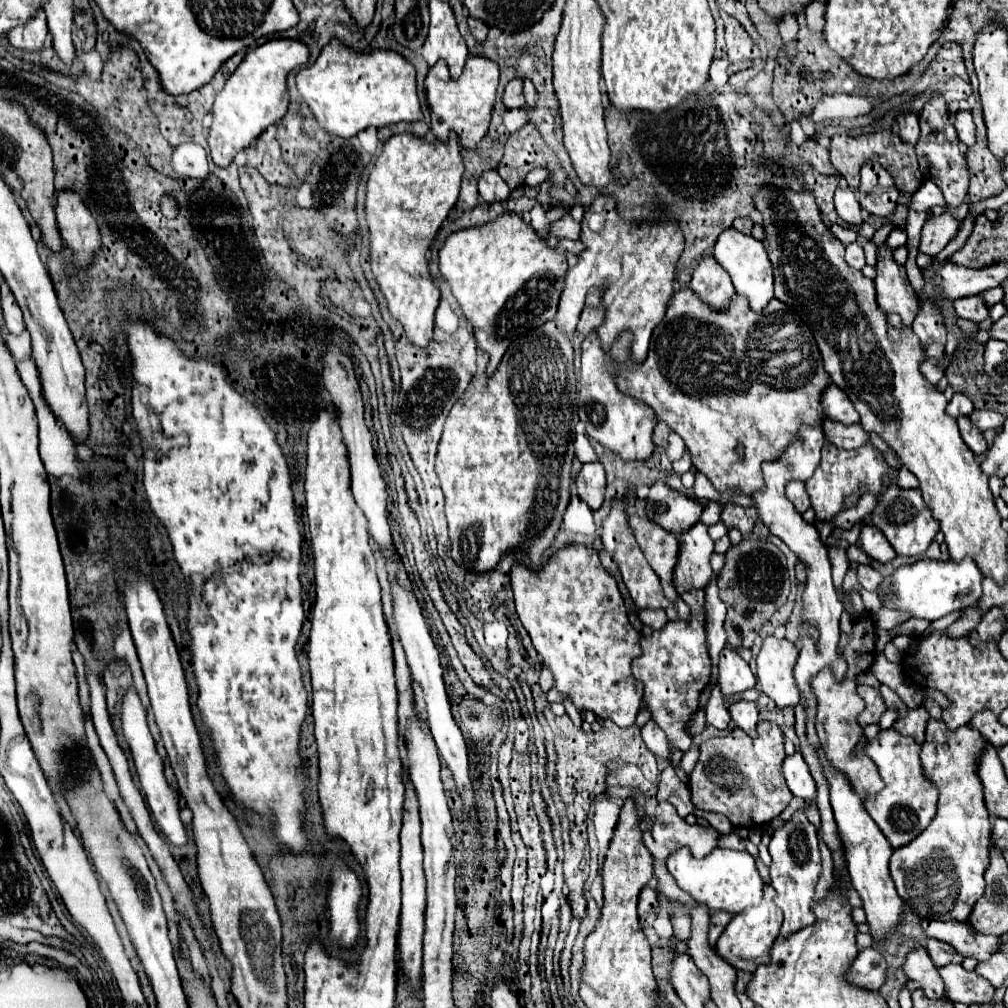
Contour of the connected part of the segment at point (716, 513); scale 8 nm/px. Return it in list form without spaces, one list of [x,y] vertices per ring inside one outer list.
[[[708,501],[708,505],[704,507],[704,513],[702,513],[702,519],[706,527],[714,525],[720,521],[720,503],[714,503],[714,501]]]

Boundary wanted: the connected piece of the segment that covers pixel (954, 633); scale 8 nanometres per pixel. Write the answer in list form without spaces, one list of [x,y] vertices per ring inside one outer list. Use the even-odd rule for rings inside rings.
[[[968,609],[968,611],[962,615],[962,619],[958,619],[956,623],[952,623],[952,625],[948,627],[948,637],[956,639],[956,637],[968,635],[968,633],[978,625],[980,619],[982,619],[982,615],[980,615],[976,609]]]

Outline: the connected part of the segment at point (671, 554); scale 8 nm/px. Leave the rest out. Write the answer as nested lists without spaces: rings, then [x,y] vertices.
[[[634,535],[634,537],[646,561],[654,567],[656,575],[660,577],[666,597],[676,605],[676,609],[680,609],[678,617],[672,617],[672,619],[688,619],[690,617],[688,607],[686,603],[682,603],[676,589],[672,587],[672,571],[678,555],[678,539],[674,535]]]

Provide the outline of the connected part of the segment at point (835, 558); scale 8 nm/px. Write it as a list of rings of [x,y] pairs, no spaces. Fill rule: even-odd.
[[[828,550],[832,563],[832,578],[837,589],[842,589],[842,583],[850,567],[850,561],[846,550]]]

